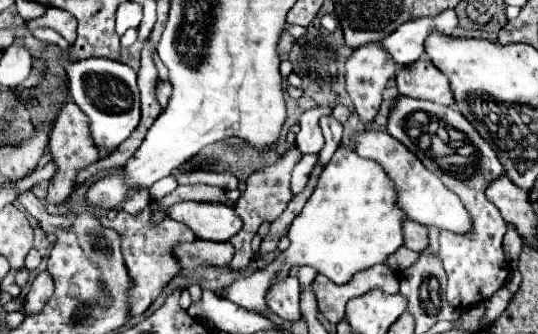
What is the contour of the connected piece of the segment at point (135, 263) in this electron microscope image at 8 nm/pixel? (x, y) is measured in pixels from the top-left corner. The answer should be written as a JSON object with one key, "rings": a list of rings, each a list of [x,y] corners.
{"rings":[[[148,204],[140,214],[126,214],[118,212],[112,220],[104,214],[100,222],[106,228],[118,230],[122,238],[122,254],[130,272],[130,278],[134,280],[134,288],[130,290],[130,316],[144,314],[150,304],[160,296],[160,292],[170,284],[172,278],[182,274],[182,268],[174,256],[174,246],[182,242],[194,242],[196,234],[182,222],[176,222],[172,218],[164,218],[158,224],[152,224],[152,206]]]}

